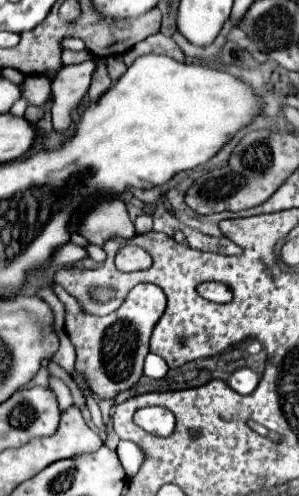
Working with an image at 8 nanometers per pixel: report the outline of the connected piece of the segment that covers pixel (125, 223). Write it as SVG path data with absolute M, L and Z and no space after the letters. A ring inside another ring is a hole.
M103 198L85 212L77 232L91 244L103 246L103 240L111 236L131 238L135 234L135 226L121 198Z

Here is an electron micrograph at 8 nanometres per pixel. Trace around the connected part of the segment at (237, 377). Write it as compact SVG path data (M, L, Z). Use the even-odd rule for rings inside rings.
M237 368L227 380L227 384L239 394L251 394L259 384L259 374L251 368Z

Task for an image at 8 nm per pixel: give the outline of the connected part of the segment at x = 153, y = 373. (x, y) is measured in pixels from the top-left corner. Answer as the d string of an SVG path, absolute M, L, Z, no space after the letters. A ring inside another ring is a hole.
M149 354L145 358L145 374L149 378L163 378L167 374L167 370L169 370L169 366L167 366L167 362L161 356Z

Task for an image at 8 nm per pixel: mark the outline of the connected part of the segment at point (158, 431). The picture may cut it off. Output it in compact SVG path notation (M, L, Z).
M147 406L135 412L135 424L153 436L169 436L175 428L175 416L161 406Z

